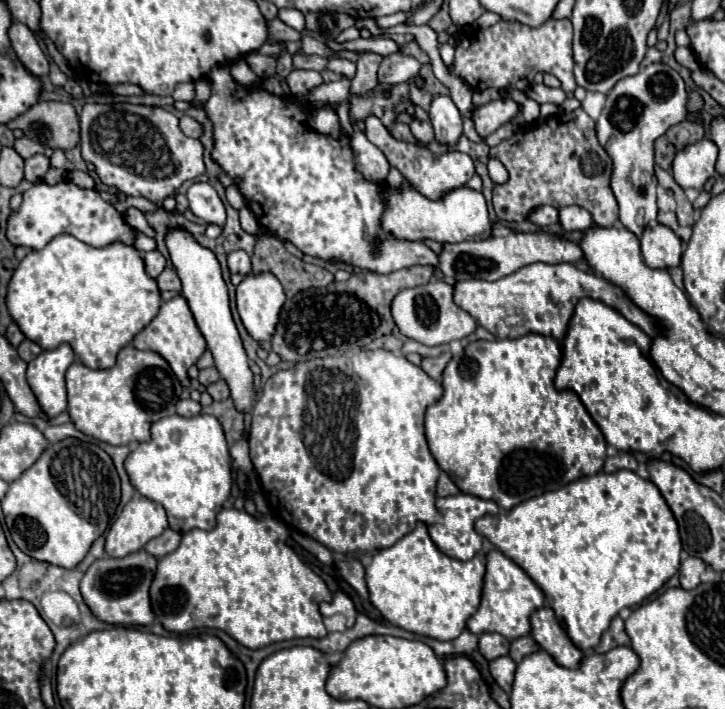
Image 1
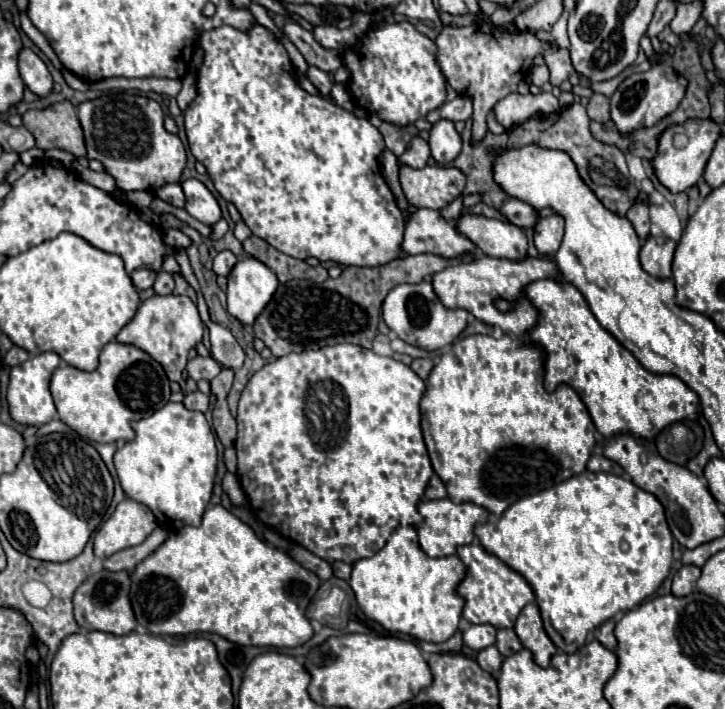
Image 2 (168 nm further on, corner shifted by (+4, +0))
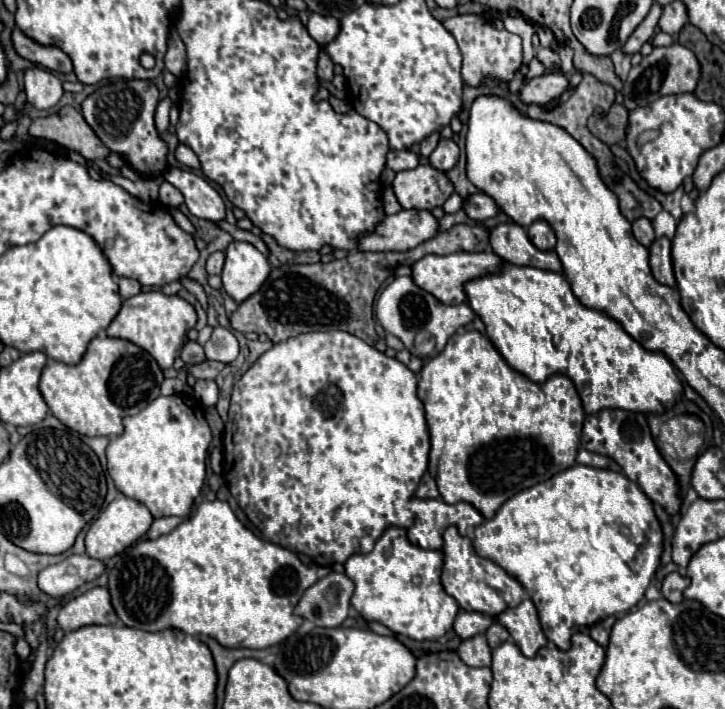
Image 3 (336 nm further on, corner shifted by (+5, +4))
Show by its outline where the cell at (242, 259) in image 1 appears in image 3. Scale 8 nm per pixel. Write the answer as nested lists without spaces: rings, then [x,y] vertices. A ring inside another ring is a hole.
[[[213,252],[213,254],[207,258],[207,264],[205,264],[207,274],[221,274],[223,262],[225,262],[225,254],[223,254],[223,252]]]

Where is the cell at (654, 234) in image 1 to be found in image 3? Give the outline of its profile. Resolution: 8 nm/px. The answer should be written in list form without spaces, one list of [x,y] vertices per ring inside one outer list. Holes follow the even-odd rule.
[[[657,238],[651,248],[649,248],[649,262],[651,262],[651,272],[659,284],[665,286],[675,286],[675,276],[673,276],[673,264],[671,264],[671,240],[669,238]]]

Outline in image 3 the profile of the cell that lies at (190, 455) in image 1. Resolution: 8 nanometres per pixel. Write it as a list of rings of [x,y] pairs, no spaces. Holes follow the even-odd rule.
[[[159,396],[139,414],[125,418],[123,426],[123,434],[113,438],[107,446],[107,472],[117,490],[145,504],[153,518],[189,516],[193,512],[193,500],[199,496],[205,480],[205,458],[211,442],[211,430],[199,404],[189,396]]]

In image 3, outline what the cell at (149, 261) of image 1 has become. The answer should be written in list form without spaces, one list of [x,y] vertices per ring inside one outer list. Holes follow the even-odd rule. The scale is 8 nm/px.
[[[119,278],[117,284],[119,284],[119,294],[121,294],[121,298],[131,298],[131,296],[135,296],[135,294],[141,292],[141,284],[139,284],[137,280]]]

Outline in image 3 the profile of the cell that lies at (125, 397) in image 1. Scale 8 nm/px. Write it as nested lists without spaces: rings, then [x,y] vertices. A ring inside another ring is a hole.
[[[97,336],[89,342],[87,352],[83,354],[79,364],[67,366],[63,362],[51,360],[41,372],[39,390],[41,390],[45,404],[53,412],[53,416],[57,420],[61,420],[67,428],[71,428],[79,434],[85,434],[85,436],[117,436],[123,432],[121,420],[125,416],[133,416],[133,414],[141,412],[151,400],[155,400],[155,396],[161,394],[159,392],[161,382],[163,382],[163,372],[161,372],[159,364],[147,352],[143,352],[139,346],[135,346],[127,340],[121,340],[121,338]]]

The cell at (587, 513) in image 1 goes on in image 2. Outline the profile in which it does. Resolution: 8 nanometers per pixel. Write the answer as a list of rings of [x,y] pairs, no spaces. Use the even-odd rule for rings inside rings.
[[[584,470],[558,486],[526,496],[514,502],[496,522],[476,524],[474,534],[490,554],[504,560],[530,582],[536,592],[544,628],[562,652],[576,652],[602,622],[638,606],[654,594],[672,566],[672,532],[660,500],[638,488],[632,480],[608,472]]]

